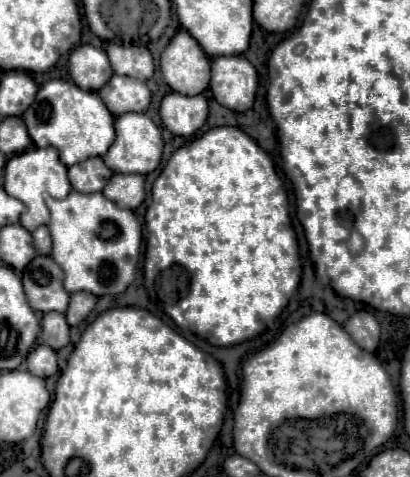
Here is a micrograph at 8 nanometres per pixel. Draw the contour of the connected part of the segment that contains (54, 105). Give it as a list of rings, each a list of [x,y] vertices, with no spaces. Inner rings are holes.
[[[66,80],[46,82],[22,118],[34,144],[40,148],[54,146],[66,166],[78,164],[92,156],[104,156],[114,142],[114,116],[106,110],[98,94],[82,90]]]

